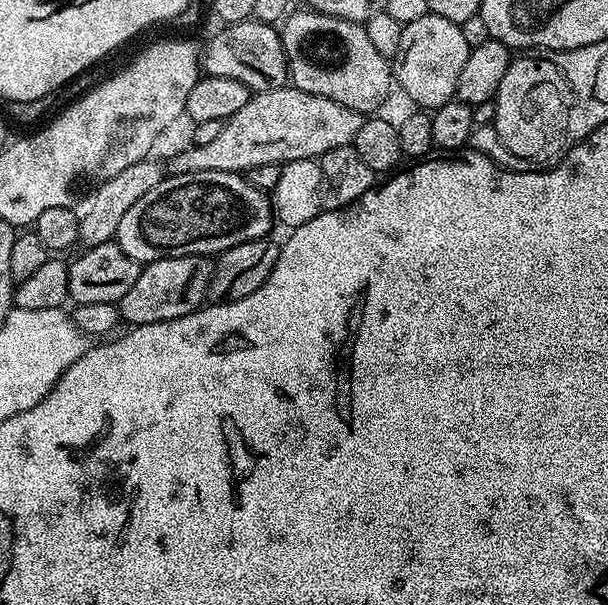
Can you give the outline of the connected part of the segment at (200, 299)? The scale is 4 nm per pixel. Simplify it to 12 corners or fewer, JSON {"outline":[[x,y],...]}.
{"outline":[[149,261],[118,302],[135,327],[190,315],[208,301],[214,261]]}

